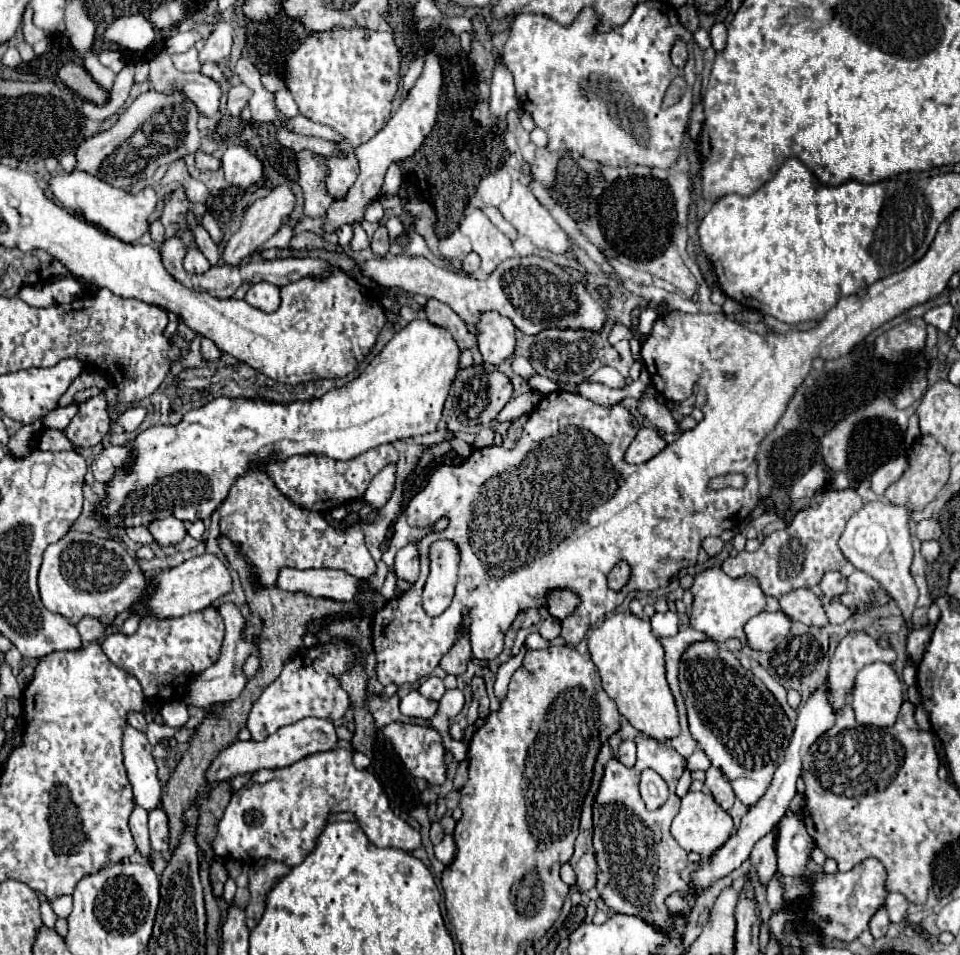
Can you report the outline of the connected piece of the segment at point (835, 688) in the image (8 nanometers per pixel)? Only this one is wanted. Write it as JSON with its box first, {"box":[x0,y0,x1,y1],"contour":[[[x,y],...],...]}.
{"box":[826,633,896,713],"contour":[[[850,633],[840,641],[826,677],[828,703],[832,705],[834,713],[838,713],[848,703],[856,673],[878,659],[884,663],[894,663],[896,653],[894,649],[880,647],[878,641],[866,633]]]}

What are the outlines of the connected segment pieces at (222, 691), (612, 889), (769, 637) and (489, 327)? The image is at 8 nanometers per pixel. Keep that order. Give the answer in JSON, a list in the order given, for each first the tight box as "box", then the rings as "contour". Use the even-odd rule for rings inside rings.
[{"box":[186,603,260,715],"contour":[[[222,603],[218,607],[218,613],[226,625],[226,633],[224,633],[224,641],[222,641],[222,649],[220,649],[220,657],[218,661],[208,667],[206,671],[202,671],[202,675],[196,675],[190,683],[188,683],[188,689],[186,689],[186,705],[194,705],[198,709],[202,709],[204,713],[212,715],[214,713],[214,705],[228,705],[232,703],[234,699],[238,699],[248,683],[248,677],[242,673],[242,667],[244,667],[244,661],[252,655],[252,651],[258,649],[258,643],[260,643],[260,637],[246,637],[244,635],[244,629],[246,629],[246,619],[240,611],[238,605],[234,603]]]},{"box":[594,737,688,929],"contour":[[[638,737],[636,745],[638,745],[638,759],[632,769],[626,769],[620,761],[610,761],[606,765],[604,779],[602,779],[602,785],[600,785],[596,803],[594,803],[594,851],[596,851],[596,861],[598,861],[596,889],[600,891],[600,897],[614,913],[638,915],[638,917],[646,919],[648,923],[654,923],[656,927],[666,929],[668,915],[666,915],[666,907],[664,907],[664,897],[676,889],[688,889],[688,883],[678,877],[678,871],[682,871],[688,865],[688,859],[686,859],[688,853],[670,835],[670,823],[680,807],[680,799],[676,797],[674,789],[684,771],[684,757],[680,757],[672,747],[666,749],[666,747],[658,745],[654,739]],[[644,769],[654,769],[668,783],[668,789],[670,789],[670,799],[656,811],[648,811],[638,793],[640,773]]]},{"box":[744,611,790,651],"contour":[[[762,611],[744,625],[746,645],[754,651],[774,651],[774,647],[788,635],[788,631],[790,619],[782,611]]]},{"box":[478,311,516,365],"contour":[[[488,311],[482,315],[478,327],[478,349],[486,363],[498,365],[514,353],[516,327],[508,317]]]}]

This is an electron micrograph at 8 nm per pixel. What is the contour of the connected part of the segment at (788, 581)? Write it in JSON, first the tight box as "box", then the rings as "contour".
{"box":[722,489,862,599],"contour":[[[828,489],[824,491],[824,501],[818,509],[802,509],[784,531],[774,531],[772,535],[768,535],[756,553],[740,551],[736,557],[728,557],[722,563],[722,571],[732,579],[744,575],[756,577],[764,595],[776,599],[794,589],[814,587],[826,571],[838,571],[846,565],[846,557],[838,551],[838,539],[844,531],[846,519],[850,519],[850,515],[858,511],[858,507],[862,507],[862,499],[854,489]]]}

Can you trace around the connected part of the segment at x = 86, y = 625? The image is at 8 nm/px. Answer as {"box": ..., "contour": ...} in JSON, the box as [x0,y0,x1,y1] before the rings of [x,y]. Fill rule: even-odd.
{"box":[76,619,106,643],"contour":[[[82,619],[78,625],[76,625],[80,637],[84,643],[92,643],[92,641],[98,641],[98,637],[102,637],[102,633],[106,631],[106,627],[102,627],[102,623],[98,623],[98,619]]]}

